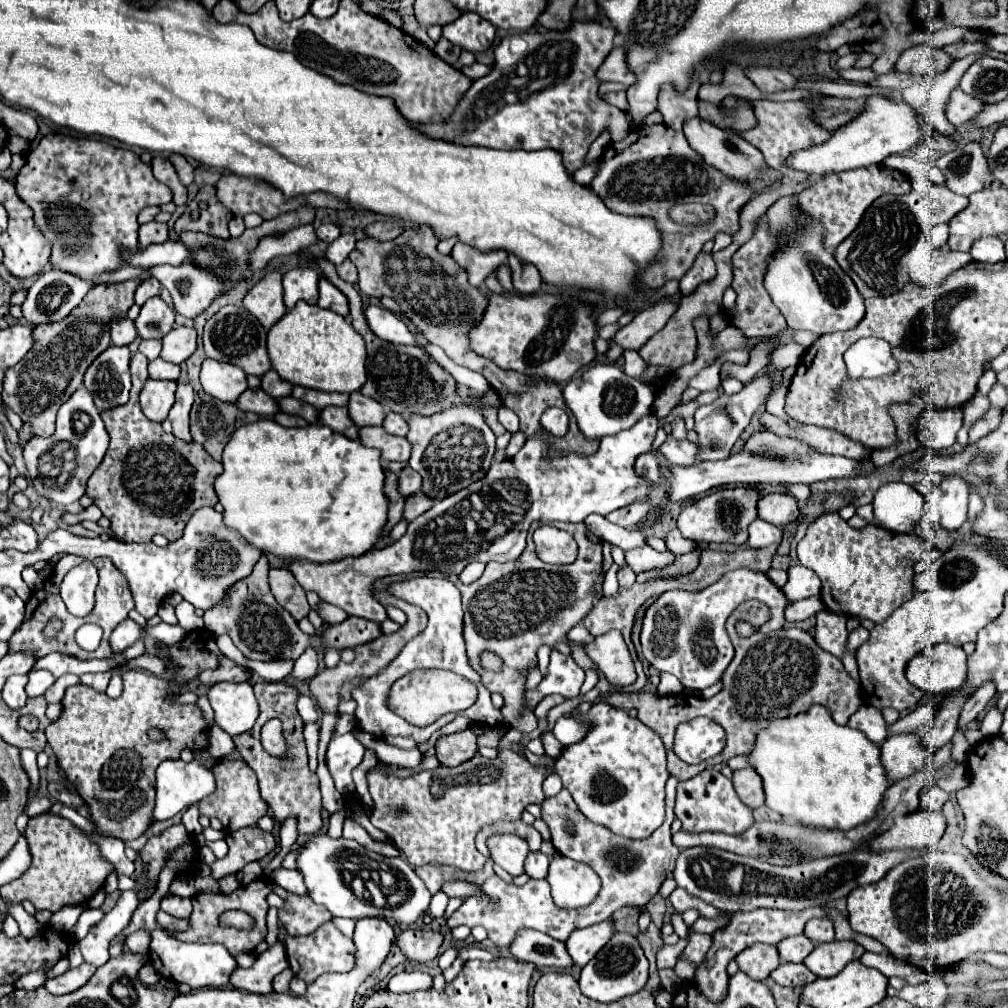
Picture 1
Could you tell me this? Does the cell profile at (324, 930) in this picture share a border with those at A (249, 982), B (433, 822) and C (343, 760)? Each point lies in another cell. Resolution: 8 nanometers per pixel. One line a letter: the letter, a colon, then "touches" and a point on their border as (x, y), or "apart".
A: touches (285, 952)
B: apart
C: apart

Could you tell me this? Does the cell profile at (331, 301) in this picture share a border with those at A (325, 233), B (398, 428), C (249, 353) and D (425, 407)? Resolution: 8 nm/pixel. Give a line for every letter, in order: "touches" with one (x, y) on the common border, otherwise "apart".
A: apart
B: apart
C: apart
D: touches (339, 290)

